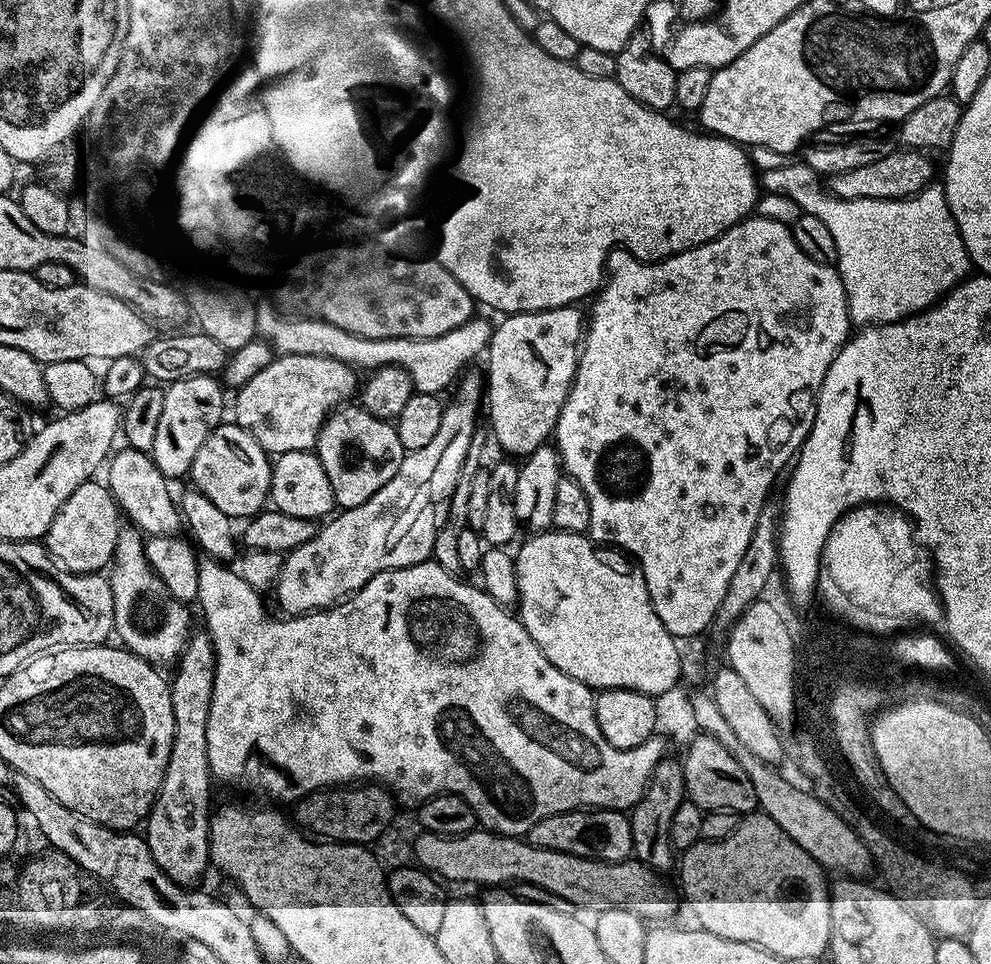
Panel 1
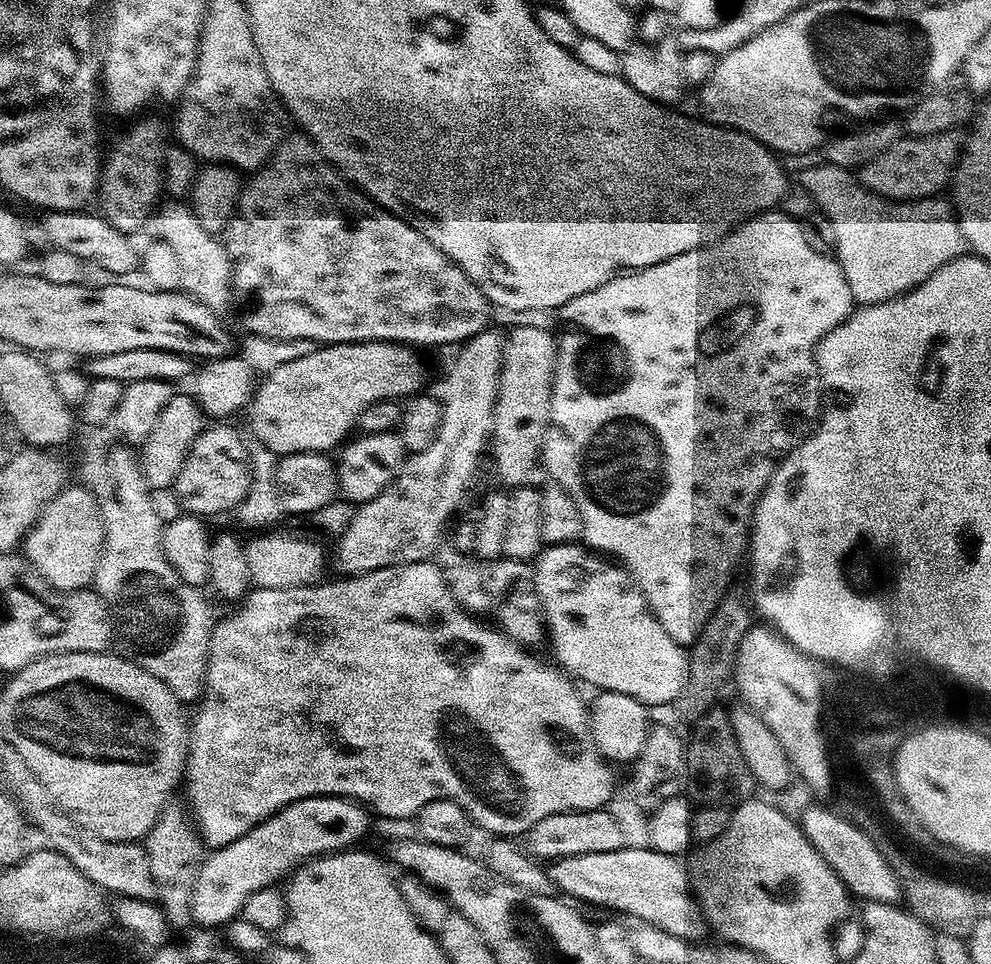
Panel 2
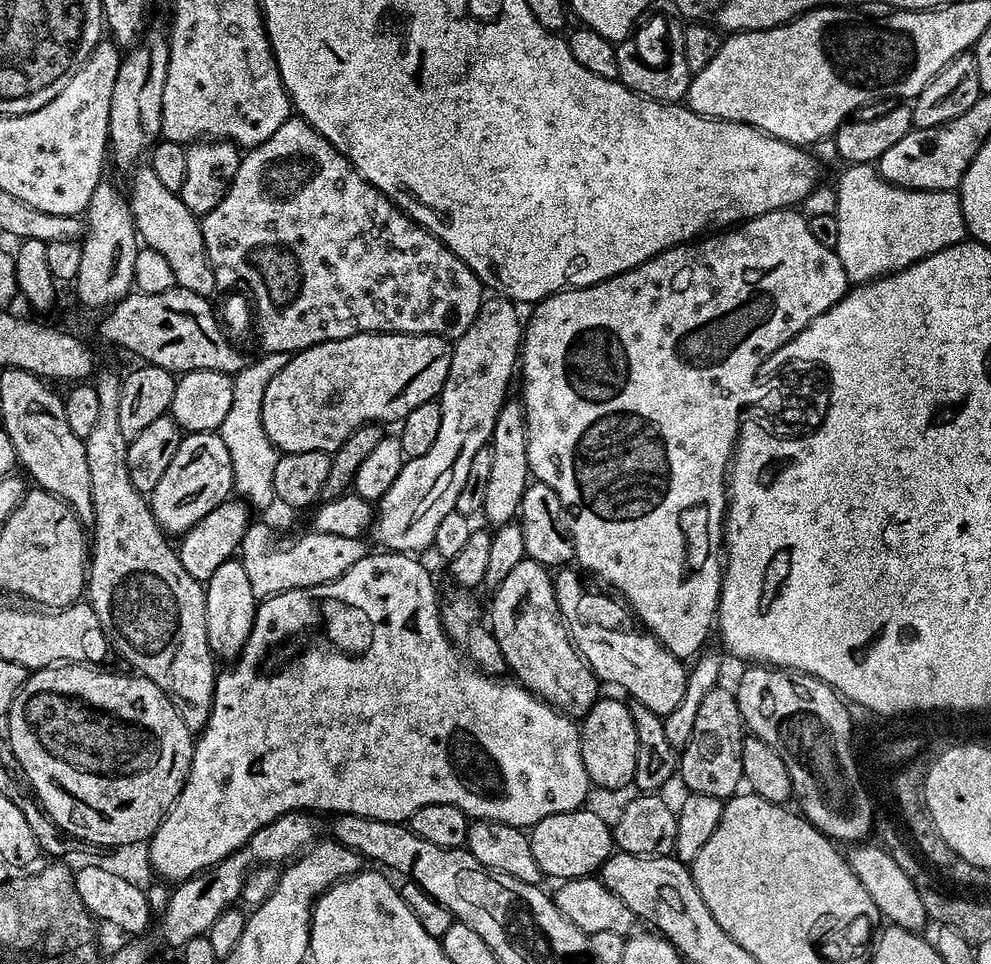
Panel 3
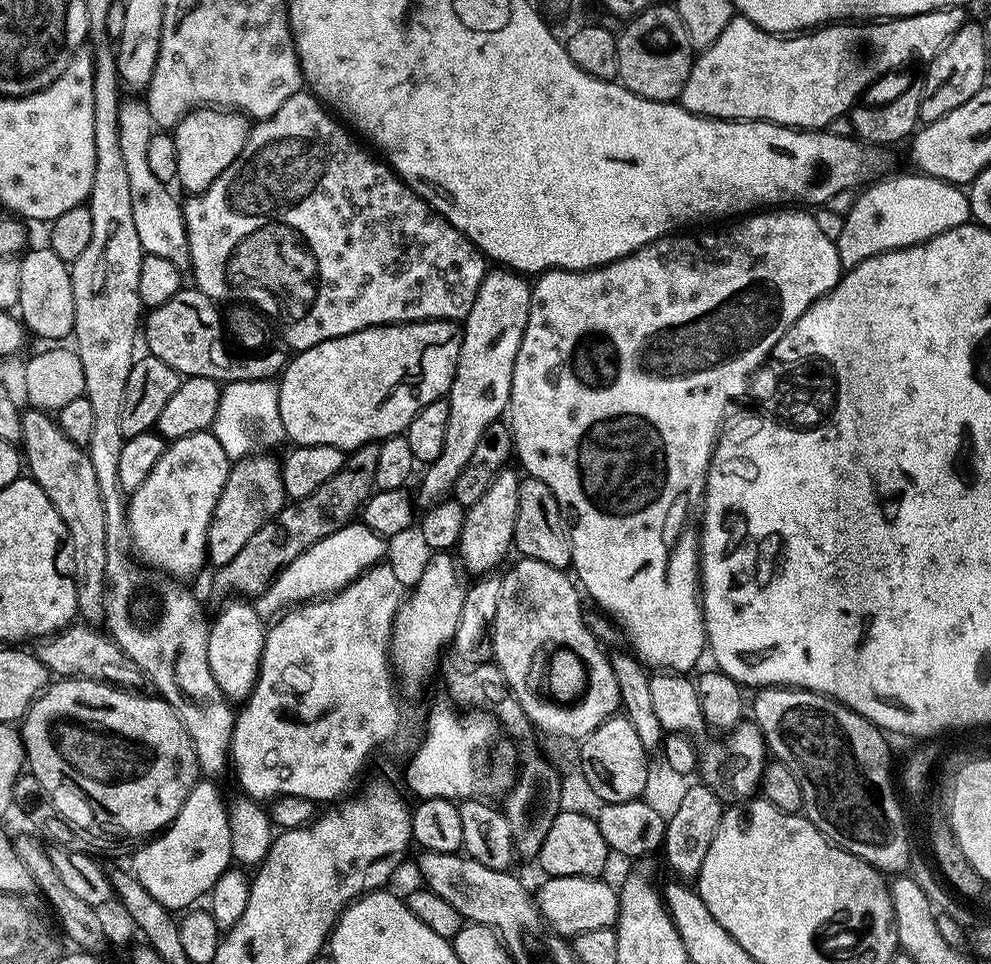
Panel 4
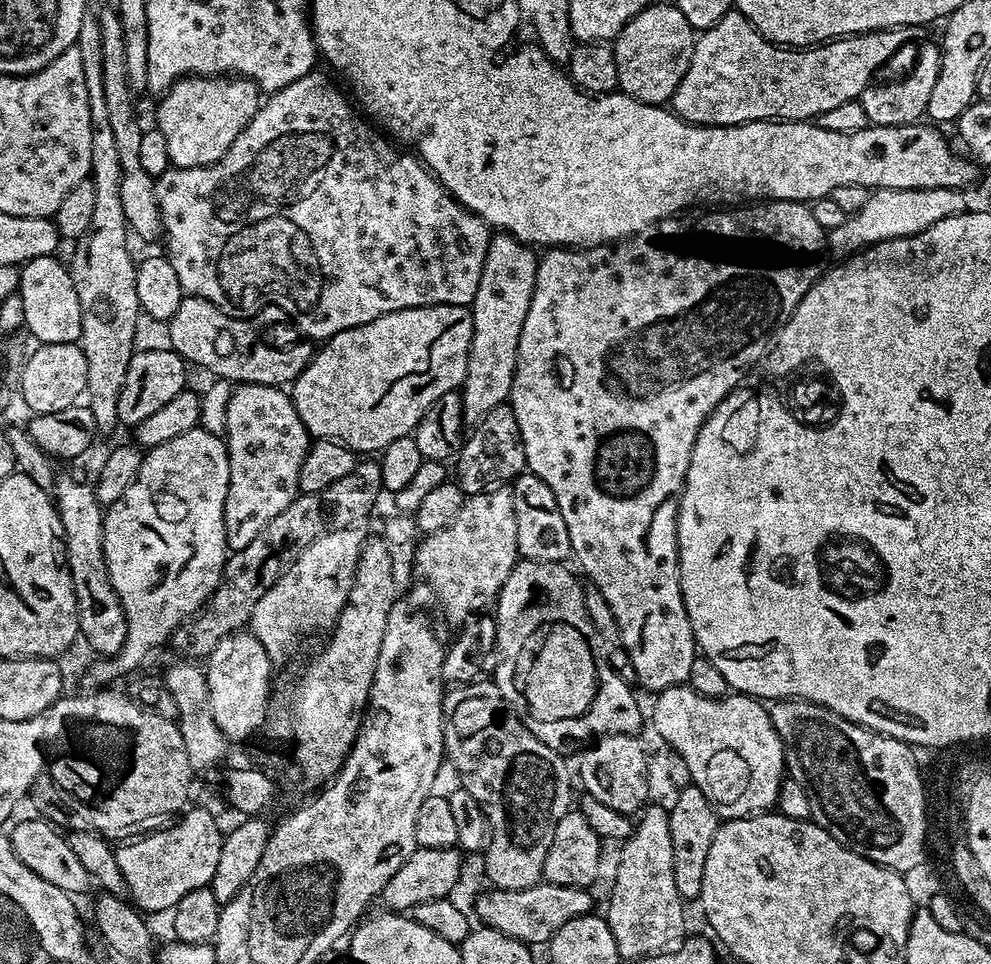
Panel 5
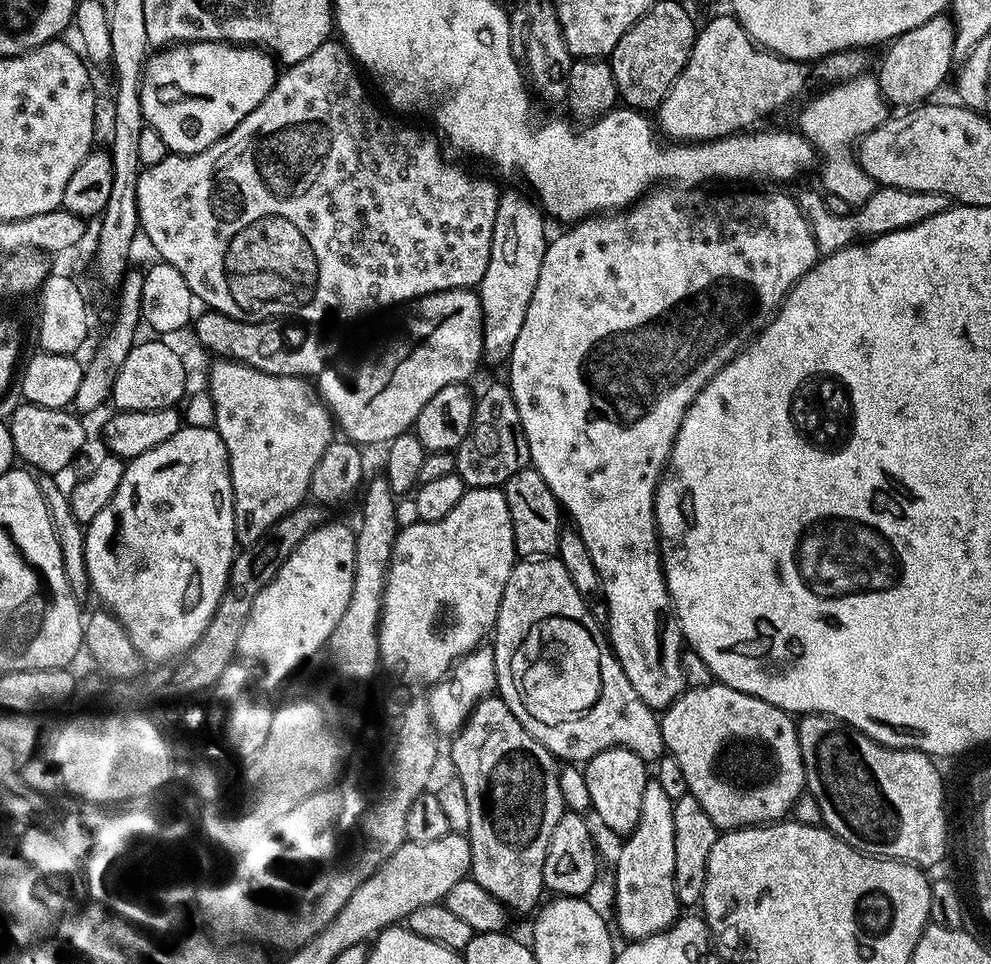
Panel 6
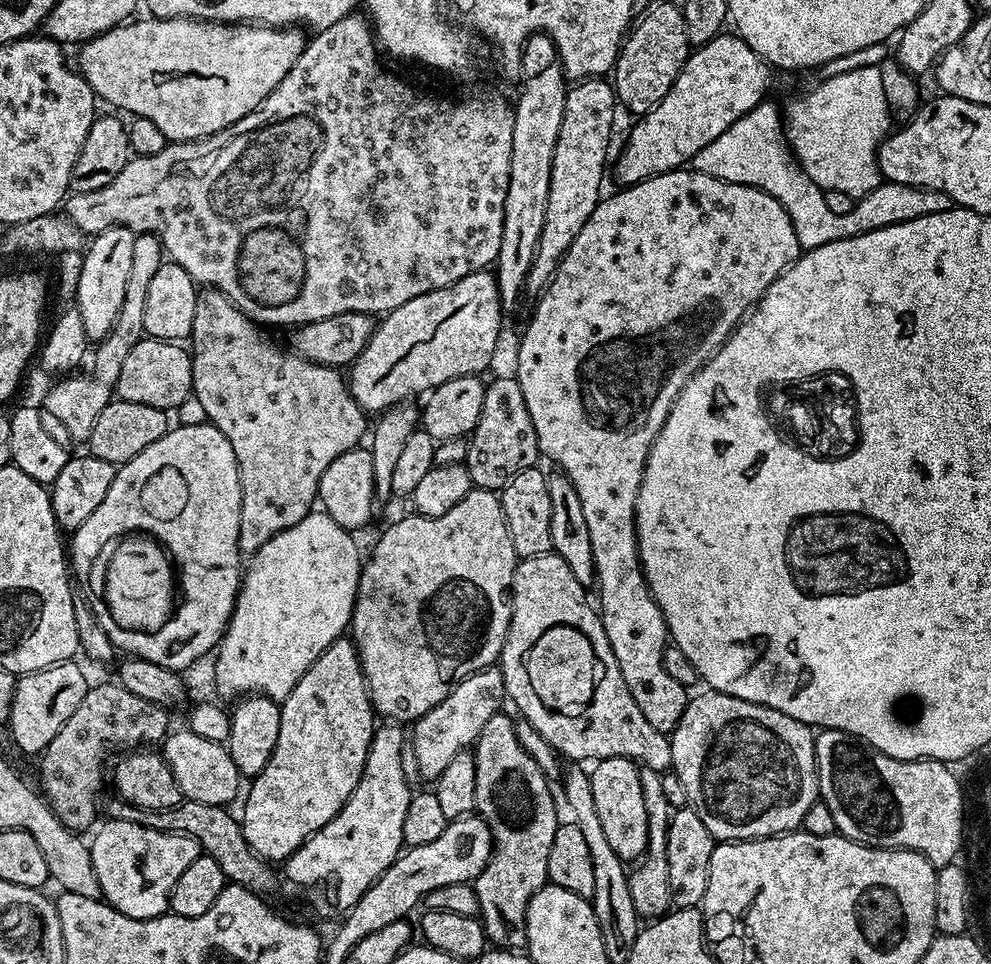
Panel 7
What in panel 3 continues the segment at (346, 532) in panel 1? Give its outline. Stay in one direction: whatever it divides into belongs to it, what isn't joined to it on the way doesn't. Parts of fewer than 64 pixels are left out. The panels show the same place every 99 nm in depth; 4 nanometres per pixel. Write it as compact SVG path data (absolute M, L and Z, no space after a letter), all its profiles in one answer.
M489 295L481 304L474 322L470 322L470 330L455 337L450 374L446 374L444 388L438 397L442 410L442 427L438 430L438 438L434 438L434 446L430 446L426 454L405 459L398 478L394 478L394 486L390 486L390 490L386 490L378 502L370 536L380 543L377 545L381 549L405 554L420 554L423 548L431 549L434 530L438 530L438 525L442 518L446 518L446 514L454 511L458 494L462 494L462 486L466 486L466 474L470 474L470 461L474 454L478 454L478 450L482 450L491 441L494 422L510 396L508 383L512 380L512 367L517 367L524 338L524 324L522 316L520 320L519 310L521 311L508 297Z

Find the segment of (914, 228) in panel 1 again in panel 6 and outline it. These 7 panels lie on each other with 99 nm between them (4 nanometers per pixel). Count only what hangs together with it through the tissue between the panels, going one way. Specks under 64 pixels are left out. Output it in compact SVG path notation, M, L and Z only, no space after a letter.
M877 187L875 194L866 203L859 205L850 214L846 214L846 218L841 218L826 210L824 196L819 191L816 192L802 193L798 196L798 203L802 214L808 219L808 225L814 234L816 251L820 254L837 252L850 244L857 243L861 238L881 236L887 232L909 228L938 214L950 204L948 197L940 196L936 192L907 192L901 188Z

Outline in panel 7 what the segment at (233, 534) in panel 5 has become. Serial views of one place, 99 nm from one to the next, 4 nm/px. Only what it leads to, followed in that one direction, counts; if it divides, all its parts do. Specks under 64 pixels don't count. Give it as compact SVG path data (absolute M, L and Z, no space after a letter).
M204 286L197 291L196 305L194 306L194 326L190 337L192 395L196 396L198 402L202 402L202 406L206 409L207 423L213 424L218 430L222 430L222 434L226 434L230 446L234 446L234 458L238 462L240 489L242 490L242 510L238 518L238 546L241 553L244 554L255 554L267 540L274 538L283 528L289 528L302 522L302 518L306 518L317 503L320 479L322 474L326 474L326 466L330 466L330 462L334 462L334 458L338 458L338 454L346 454L346 450L357 447L363 441L360 440L363 436L365 439L370 428L369 417L357 400L352 397L349 381L345 377L343 380L337 369L325 364L311 364L291 350L285 350L283 347L280 349L278 345L271 344L259 331L261 329L257 322L242 310L235 308L228 301L228 296L222 294L217 288Z

